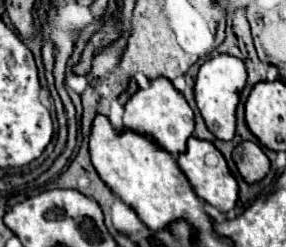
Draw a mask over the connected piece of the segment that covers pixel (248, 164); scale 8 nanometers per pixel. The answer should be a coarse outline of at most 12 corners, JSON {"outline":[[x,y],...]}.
{"outline":[[242,142],[232,158],[246,182],[260,182],[270,160],[254,142]]}

